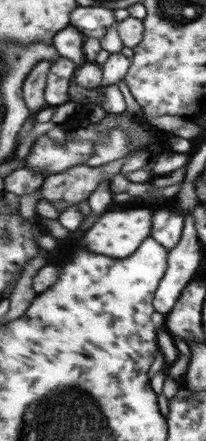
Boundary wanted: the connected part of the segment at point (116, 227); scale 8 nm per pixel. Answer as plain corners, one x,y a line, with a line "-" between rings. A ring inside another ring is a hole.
127,210
125,212
109,212
87,232
85,244
105,256
113,258
129,258
133,256
141,244
153,232
153,214
151,210

